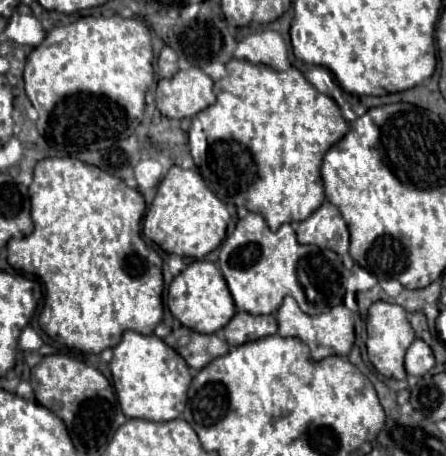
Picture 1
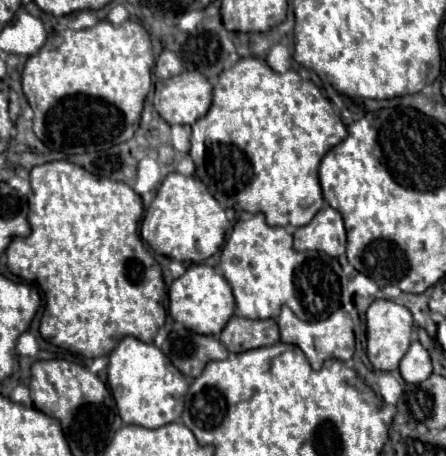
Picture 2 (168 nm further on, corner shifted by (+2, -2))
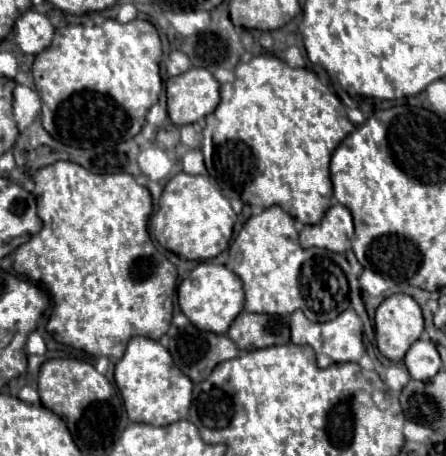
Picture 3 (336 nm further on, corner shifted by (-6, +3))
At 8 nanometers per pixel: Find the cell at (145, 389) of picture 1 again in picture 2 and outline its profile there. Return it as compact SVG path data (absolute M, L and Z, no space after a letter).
M134 336L122 338L122 342L110 354L107 385L124 424L138 424L144 428L160 428L164 424L178 422L188 390L188 382L162 354L162 350Z

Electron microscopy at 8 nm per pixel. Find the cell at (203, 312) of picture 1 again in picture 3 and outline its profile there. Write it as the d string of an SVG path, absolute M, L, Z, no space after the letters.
M198 263L190 275L178 285L178 305L182 313L196 325L200 331L212 333L226 333L232 325L232 319L242 311L244 305L244 289L240 279L228 271L224 265L218 263Z

